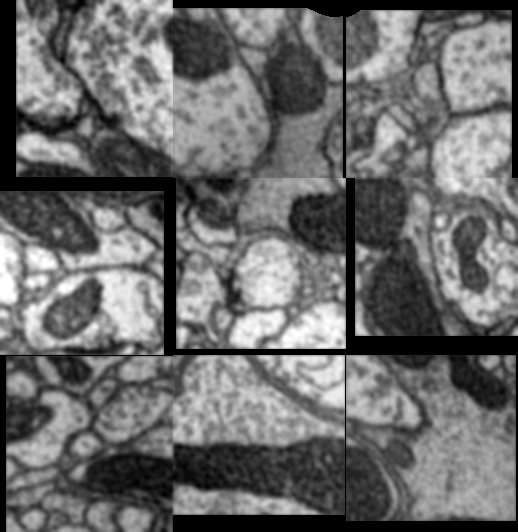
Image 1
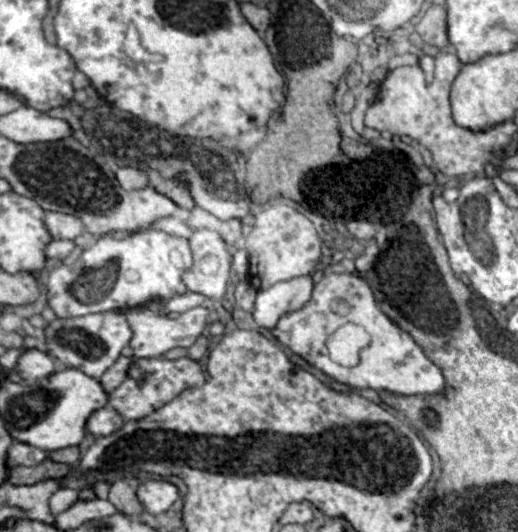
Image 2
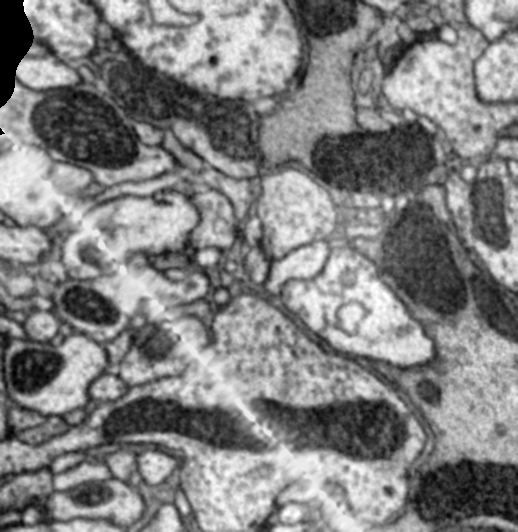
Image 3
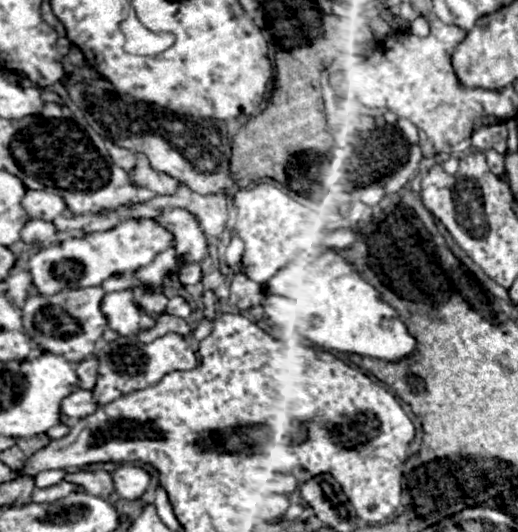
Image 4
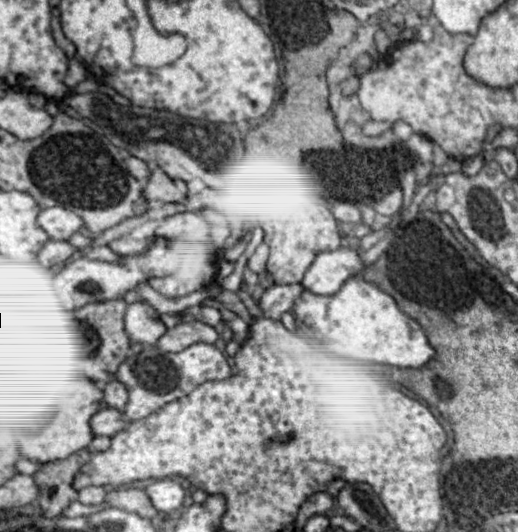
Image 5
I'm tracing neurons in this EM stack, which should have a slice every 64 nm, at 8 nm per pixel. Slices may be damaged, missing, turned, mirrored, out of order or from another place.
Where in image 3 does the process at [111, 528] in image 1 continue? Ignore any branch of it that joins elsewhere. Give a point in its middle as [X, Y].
[123, 466]

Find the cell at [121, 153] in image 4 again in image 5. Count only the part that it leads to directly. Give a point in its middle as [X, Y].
[141, 171]

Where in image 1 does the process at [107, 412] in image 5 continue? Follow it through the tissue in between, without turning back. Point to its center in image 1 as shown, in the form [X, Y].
[84, 445]

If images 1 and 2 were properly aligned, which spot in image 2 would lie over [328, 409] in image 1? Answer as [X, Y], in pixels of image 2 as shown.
[357, 390]

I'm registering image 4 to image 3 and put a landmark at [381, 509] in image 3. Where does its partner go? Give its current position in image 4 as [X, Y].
[377, 507]

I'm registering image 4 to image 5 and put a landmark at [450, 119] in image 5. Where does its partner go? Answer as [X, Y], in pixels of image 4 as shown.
[437, 111]

